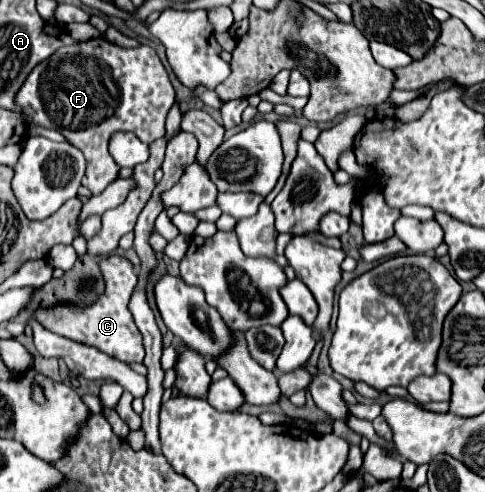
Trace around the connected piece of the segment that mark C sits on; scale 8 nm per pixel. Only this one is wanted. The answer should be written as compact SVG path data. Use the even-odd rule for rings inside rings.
M111 254L101 260L101 270L103 270L103 276L107 278L107 290L105 290L103 298L99 298L99 302L95 302L95 306L87 306L87 308L55 306L51 310L35 312L35 318L47 330L51 330L59 336L65 336L69 340L93 346L111 358L117 358L127 364L143 362L145 350L143 350L143 342L141 342L141 332L137 330L133 316L129 312L129 300L131 300L131 294L137 286L135 268L125 258Z

